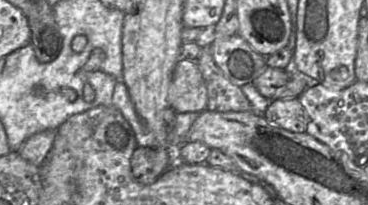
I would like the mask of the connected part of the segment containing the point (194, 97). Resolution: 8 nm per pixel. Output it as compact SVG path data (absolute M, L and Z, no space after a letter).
M184 59L176 63L168 97L176 113L202 112L207 109L207 87L198 63Z

